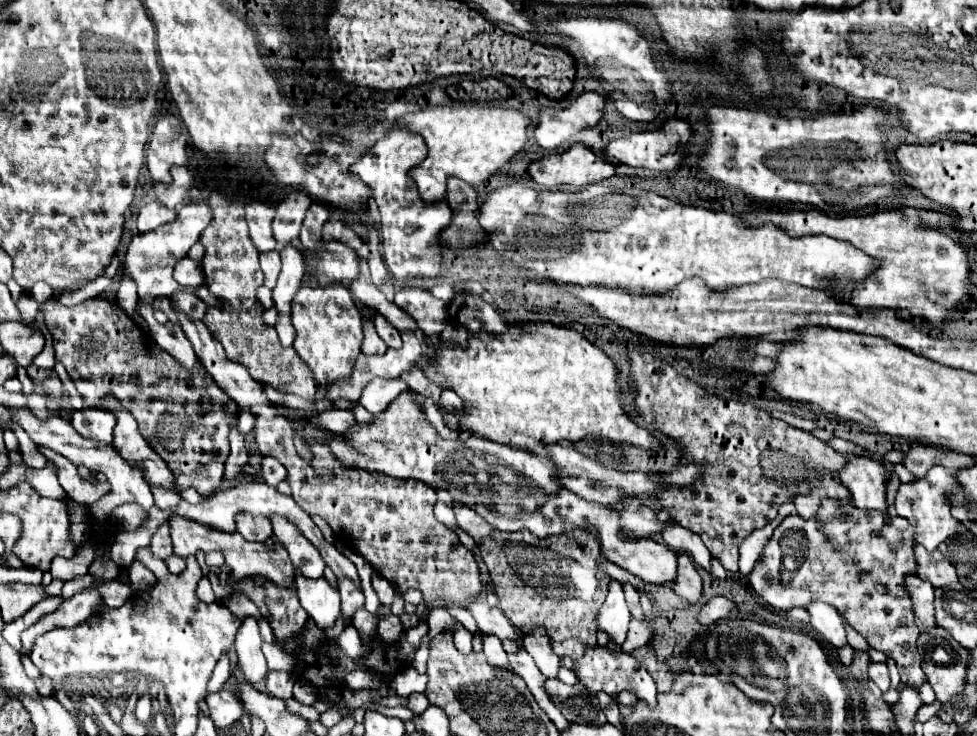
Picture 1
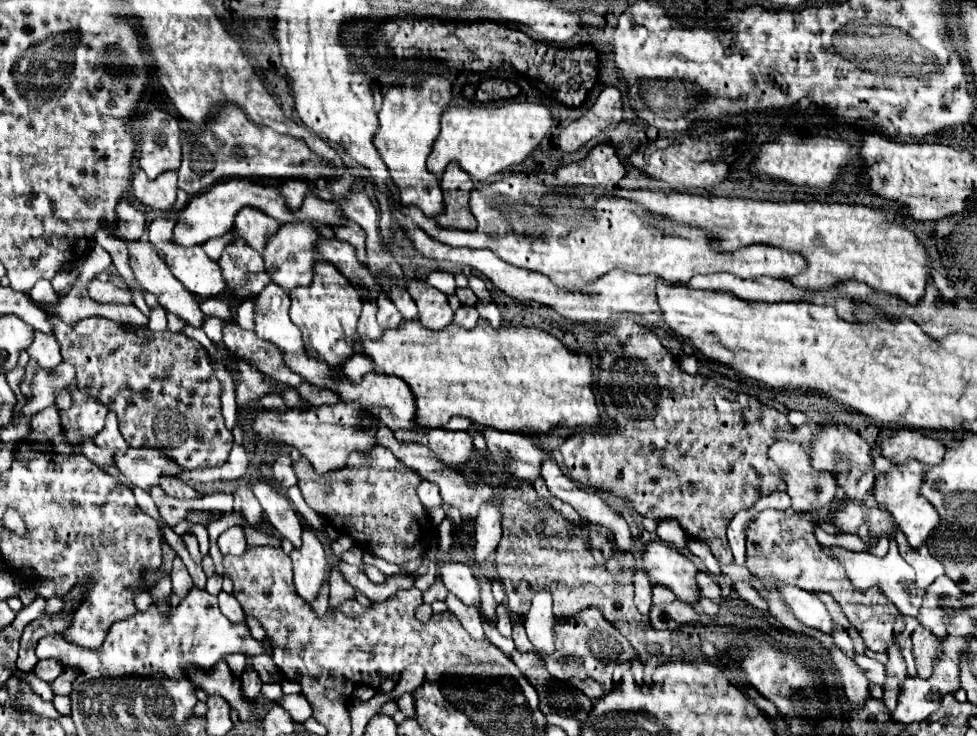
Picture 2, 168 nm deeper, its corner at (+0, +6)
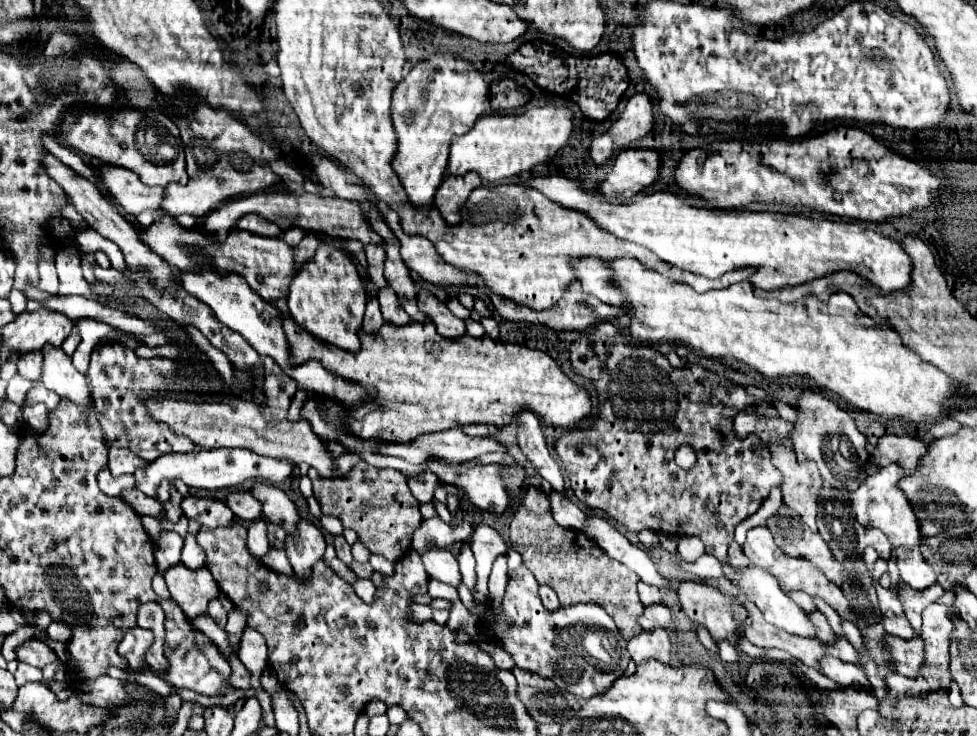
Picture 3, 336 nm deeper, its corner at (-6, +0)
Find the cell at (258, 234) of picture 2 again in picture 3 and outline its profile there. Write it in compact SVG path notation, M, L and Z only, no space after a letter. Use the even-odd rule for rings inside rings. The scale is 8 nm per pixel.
M259 214L243 216L243 218L239 218L239 222L235 226L239 230L247 230L247 232L253 232L253 234L259 234L259 236L279 236L281 234L281 230L273 222L267 222Z

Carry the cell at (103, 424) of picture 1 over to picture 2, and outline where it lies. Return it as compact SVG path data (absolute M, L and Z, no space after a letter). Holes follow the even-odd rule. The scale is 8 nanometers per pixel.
M109 412L107 414L107 422L105 428L95 436L95 444L101 448L109 448L109 450L121 450L125 452L129 446L125 442L125 438L119 432L119 422L117 422L117 414Z

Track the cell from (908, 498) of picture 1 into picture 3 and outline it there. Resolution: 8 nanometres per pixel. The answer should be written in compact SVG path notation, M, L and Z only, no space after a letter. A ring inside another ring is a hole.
M891 464L891 466L885 466L885 468L879 468L875 474L867 476L857 490L849 492L847 498L851 502L851 508L857 516L857 522L861 526L873 526L873 528L879 528L891 542L893 548L897 546L905 546L905 548L911 548L911 546L919 546L921 544L921 534L919 534L919 526L917 526L917 518L911 510L911 504L907 502L905 494L897 488L897 482L905 476L903 468L897 466L897 464Z

